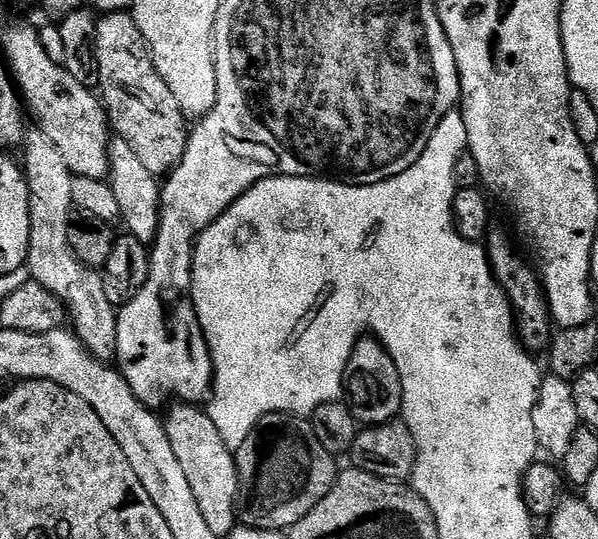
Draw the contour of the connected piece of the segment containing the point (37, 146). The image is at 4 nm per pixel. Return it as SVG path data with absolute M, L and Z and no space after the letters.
M27 139L24 144L24 171L30 190L30 249L26 259L29 275L36 283L61 297L67 307L74 302L69 308L72 324L74 320L73 331L99 360L113 361L113 356L120 352L116 306L108 302L108 290L104 290L102 272L81 264L68 242L72 227L70 215L76 212L72 202L75 175L64 162L64 154L56 150L51 140L37 139Z

